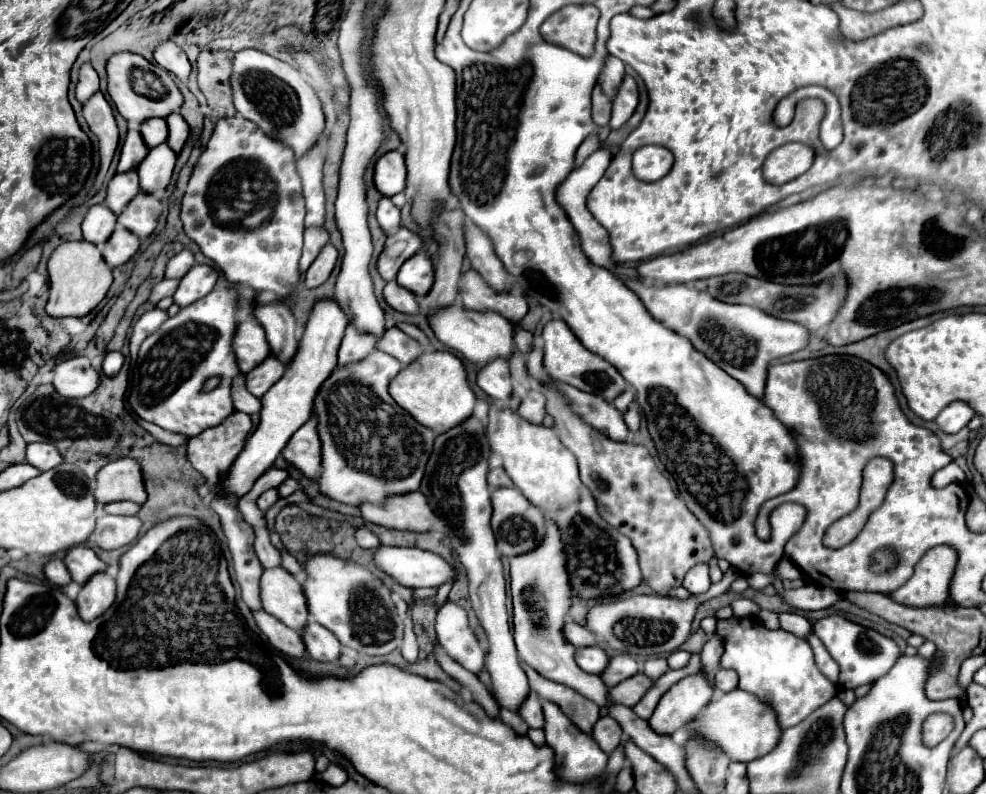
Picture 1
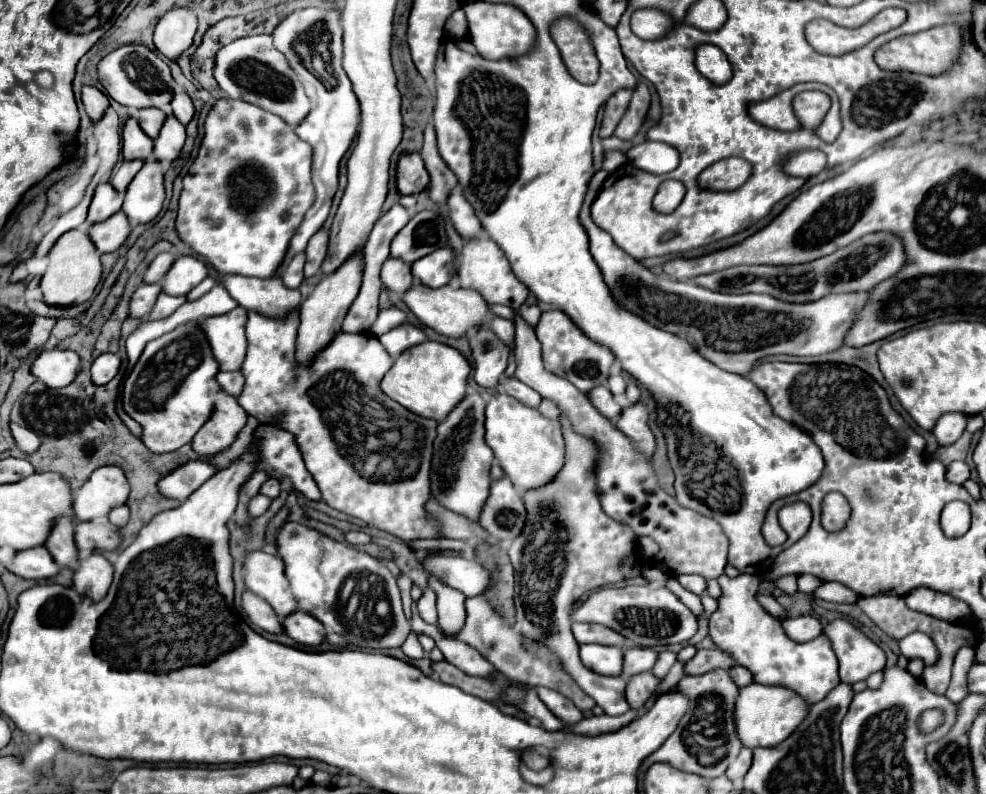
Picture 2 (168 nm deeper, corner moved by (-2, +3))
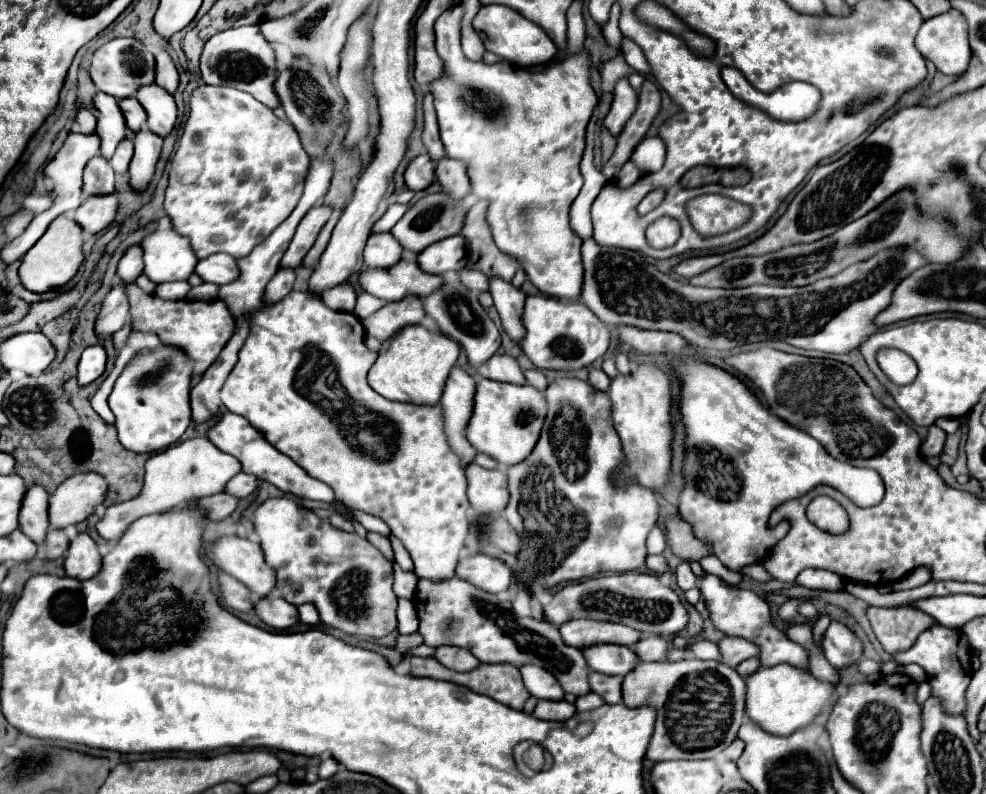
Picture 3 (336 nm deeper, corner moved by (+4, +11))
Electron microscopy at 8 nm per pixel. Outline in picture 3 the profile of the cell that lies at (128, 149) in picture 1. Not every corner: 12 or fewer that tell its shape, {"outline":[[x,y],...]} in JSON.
{"outline":[[104,92],[94,98],[100,112],[96,132],[100,154],[110,160],[116,144],[128,136],[116,98]]}

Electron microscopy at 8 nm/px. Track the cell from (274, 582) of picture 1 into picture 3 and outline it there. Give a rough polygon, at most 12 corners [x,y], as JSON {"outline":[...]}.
{"outline":[[224,536],[208,556],[256,600],[276,586],[256,542]]}

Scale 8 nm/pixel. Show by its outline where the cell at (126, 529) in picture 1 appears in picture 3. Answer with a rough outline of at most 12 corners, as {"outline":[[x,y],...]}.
{"outline":[[52,528],[46,536],[46,558],[64,556],[70,538]]}

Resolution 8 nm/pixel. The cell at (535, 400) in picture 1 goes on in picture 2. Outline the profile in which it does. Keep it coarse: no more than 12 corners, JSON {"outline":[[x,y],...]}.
{"outline":[[502,378],[506,394],[538,408],[540,396],[518,378]]}

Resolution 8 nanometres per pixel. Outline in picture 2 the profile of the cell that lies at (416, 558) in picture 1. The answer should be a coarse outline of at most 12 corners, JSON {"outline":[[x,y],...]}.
{"outline":[[432,556],[424,570],[464,596],[484,594],[490,572],[462,556]]}

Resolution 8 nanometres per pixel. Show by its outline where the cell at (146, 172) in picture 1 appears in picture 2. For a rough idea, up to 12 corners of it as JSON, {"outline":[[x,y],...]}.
{"outline":[[168,112],[152,156],[164,164],[178,158],[186,132]]}

